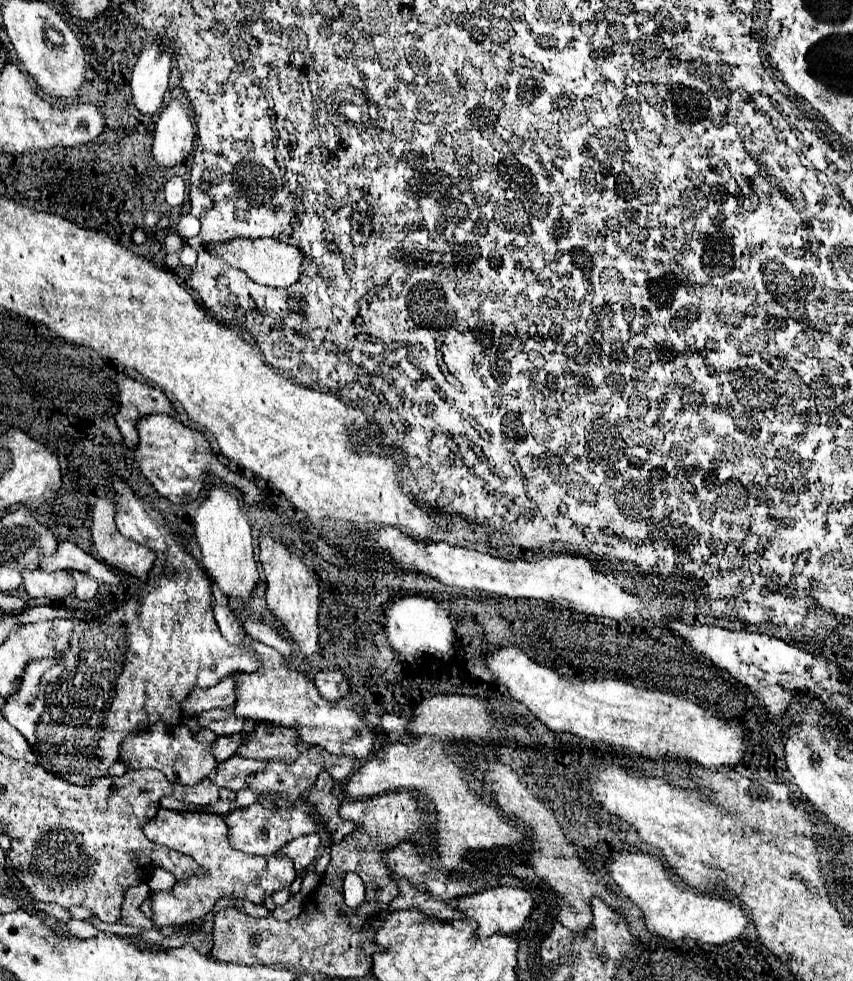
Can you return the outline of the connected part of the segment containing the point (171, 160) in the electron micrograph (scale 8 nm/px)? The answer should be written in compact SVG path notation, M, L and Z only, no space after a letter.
M171 98L167 108L159 112L155 124L155 140L151 146L153 160L163 168L181 164L193 150L195 124L191 120L189 102L185 98Z

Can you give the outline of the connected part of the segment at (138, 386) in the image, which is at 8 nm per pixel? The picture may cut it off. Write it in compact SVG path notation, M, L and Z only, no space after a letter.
M125 378L119 382L119 404L121 410L117 412L115 420L117 426L125 438L125 444L135 450L139 444L139 434L135 430L135 422L141 420L147 414L171 414L177 416L175 406L171 404L171 400L163 394L163 390L153 388L153 386L145 386L137 380Z

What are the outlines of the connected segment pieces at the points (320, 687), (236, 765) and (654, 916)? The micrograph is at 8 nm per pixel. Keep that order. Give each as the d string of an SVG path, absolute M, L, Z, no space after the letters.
M329 670L317 672L313 680L315 680L317 692L319 692L325 700L329 700L329 702L339 700L339 696L347 696L347 692L349 692L347 678L345 678L343 672L339 672L339 670L333 670L333 672L329 672Z
M231 756L229 760L219 764L219 772L215 776L209 776L213 784L219 788L229 788L229 790L243 790L245 788L245 778L247 774L261 772L265 768L265 762L259 760L249 760L241 756Z
M613 852L613 856L605 862L605 868L621 892L643 912L647 932L657 938L693 938L705 944L723 944L737 938L747 926L747 914L739 906L709 894L697 894L679 878L675 878L657 856L641 852Z

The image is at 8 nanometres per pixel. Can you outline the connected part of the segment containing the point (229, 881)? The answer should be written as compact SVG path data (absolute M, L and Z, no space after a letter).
M159 808L157 816L145 824L145 836L161 846L183 852L191 856L197 864L201 864L207 874L203 878L191 876L173 886L171 892L151 892L149 898L153 902L153 922L157 926L183 926L203 918L219 898L243 898L253 904L263 904L267 896L273 892L287 888L295 880L295 870L291 860L279 854L271 856L249 856L237 852L227 842L227 824L219 814L205 812L171 812Z

